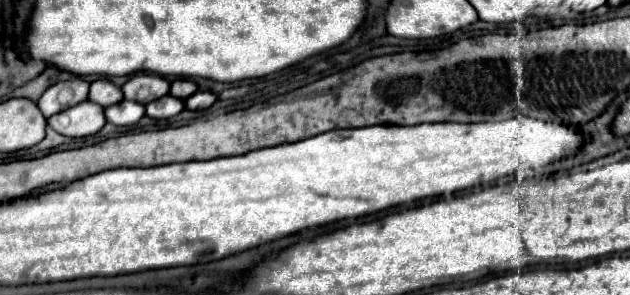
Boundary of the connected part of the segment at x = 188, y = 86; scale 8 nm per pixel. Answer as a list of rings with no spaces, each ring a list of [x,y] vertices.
[[[176,79],[174,83],[172,83],[172,87],[170,87],[170,95],[172,97],[180,97],[182,101],[184,99],[188,99],[192,93],[196,93],[198,91],[198,87],[196,87],[196,83],[194,81],[190,81],[190,79]]]

